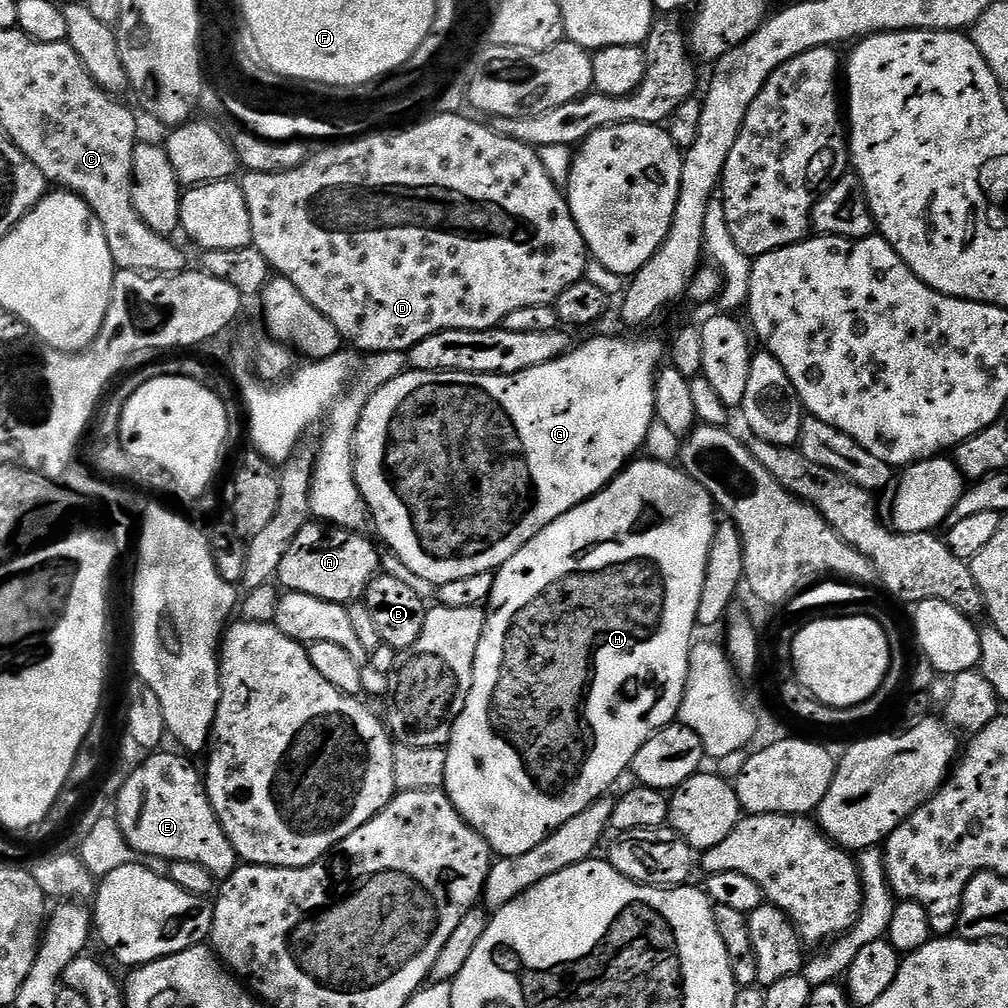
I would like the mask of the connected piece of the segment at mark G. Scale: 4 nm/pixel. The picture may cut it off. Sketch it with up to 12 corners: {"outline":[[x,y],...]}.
{"outline":[[665,345],[406,370],[354,437],[371,523],[495,573],[645,447]]}

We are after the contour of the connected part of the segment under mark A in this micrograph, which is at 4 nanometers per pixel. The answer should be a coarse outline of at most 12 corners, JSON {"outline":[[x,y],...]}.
{"outline":[[298,530],[278,584],[347,606],[381,568],[364,534]]}

